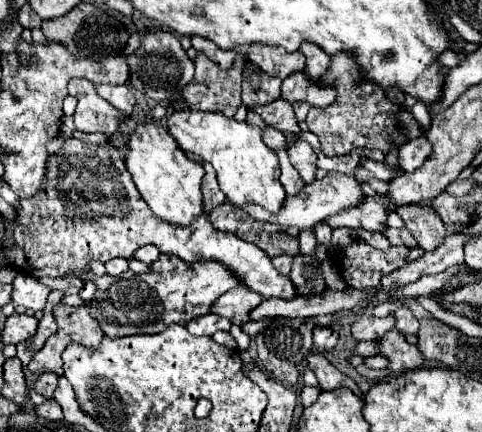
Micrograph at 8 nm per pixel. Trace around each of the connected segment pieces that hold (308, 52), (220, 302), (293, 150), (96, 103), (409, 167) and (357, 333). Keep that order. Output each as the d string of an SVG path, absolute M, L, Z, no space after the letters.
M309 42L301 44L301 52L303 52L305 58L307 58L305 74L307 74L309 78L313 78L313 80L319 80L319 78L327 72L327 68L329 68L329 62L331 62L329 54L323 52L317 44L309 44Z
M239 284L237 288L225 292L221 298L217 298L217 302L213 304L211 312L219 314L223 318L229 318L233 324L241 326L245 322L249 322L249 312L261 304L261 296L257 296L257 292L251 292L247 286Z
M297 140L287 152L289 152L291 164L293 164L293 168L299 172L301 180L303 180L305 184L307 184L307 182L313 182L315 172L317 172L317 166L315 166L317 156L315 156L313 148L311 148L307 142Z
M71 80L69 82L69 94L77 98L75 108L75 128L91 134L101 132L107 138L111 138L119 126L125 122L125 114L117 108L113 108L107 100L97 96L95 84L89 80Z
M425 136L413 138L399 148L399 166L403 172L415 172L431 156L431 144Z
M359 316L359 320L353 324L353 336L357 342L363 340L381 340L389 330L393 328L393 316L375 318L375 316Z

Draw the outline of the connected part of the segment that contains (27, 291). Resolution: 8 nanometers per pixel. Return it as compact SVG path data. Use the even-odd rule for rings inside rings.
M19 272L13 280L13 304L17 308L25 308L33 312L43 310L49 292L51 290L45 284L41 284L33 276L25 276L25 272Z

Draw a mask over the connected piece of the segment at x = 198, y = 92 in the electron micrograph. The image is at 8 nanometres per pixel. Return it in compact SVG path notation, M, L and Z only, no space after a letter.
M199 54L195 60L195 78L185 86L183 98L193 110L211 110L233 116L241 102L241 72L245 56L239 54L233 68L223 72L207 56Z

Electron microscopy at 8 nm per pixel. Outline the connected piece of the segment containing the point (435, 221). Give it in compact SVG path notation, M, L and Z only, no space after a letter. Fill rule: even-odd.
M421 204L423 208L397 208L397 214L405 220L413 238L419 242L423 250L433 250L445 238L445 224L441 218L429 208L429 204Z

